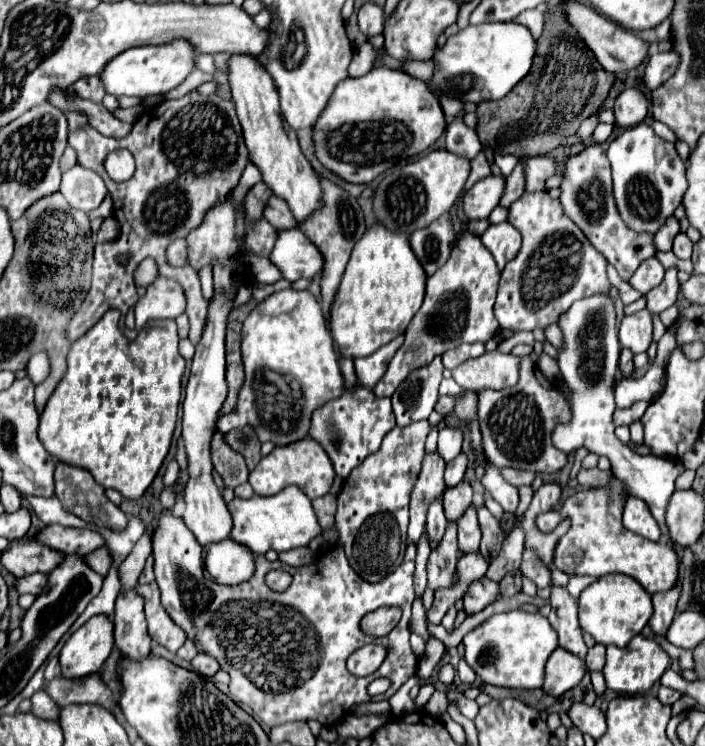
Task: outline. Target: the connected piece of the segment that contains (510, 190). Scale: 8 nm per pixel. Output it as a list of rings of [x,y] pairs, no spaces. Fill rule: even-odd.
[[[519,164],[513,174],[507,178],[507,186],[505,186],[505,194],[501,198],[501,206],[509,208],[519,196],[523,196],[523,164]]]

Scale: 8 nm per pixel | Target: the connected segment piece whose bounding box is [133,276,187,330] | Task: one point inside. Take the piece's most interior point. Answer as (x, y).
(165, 298)

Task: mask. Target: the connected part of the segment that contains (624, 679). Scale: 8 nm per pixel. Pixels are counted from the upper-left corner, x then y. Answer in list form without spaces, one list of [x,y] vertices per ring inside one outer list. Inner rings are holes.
[[[639,634],[639,636],[635,636],[635,640],[631,640],[631,644],[627,648],[615,648],[613,644],[607,646],[607,662],[603,668],[605,684],[609,690],[615,690],[615,692],[643,694],[661,678],[661,674],[667,670],[669,662],[671,662],[671,658],[655,640]]]

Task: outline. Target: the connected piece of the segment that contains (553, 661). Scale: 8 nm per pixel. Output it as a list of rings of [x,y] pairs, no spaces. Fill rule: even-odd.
[[[557,648],[549,660],[547,660],[547,672],[543,682],[543,692],[549,696],[561,696],[567,690],[575,688],[583,678],[583,662],[573,656],[571,652],[565,652],[563,648]]]

